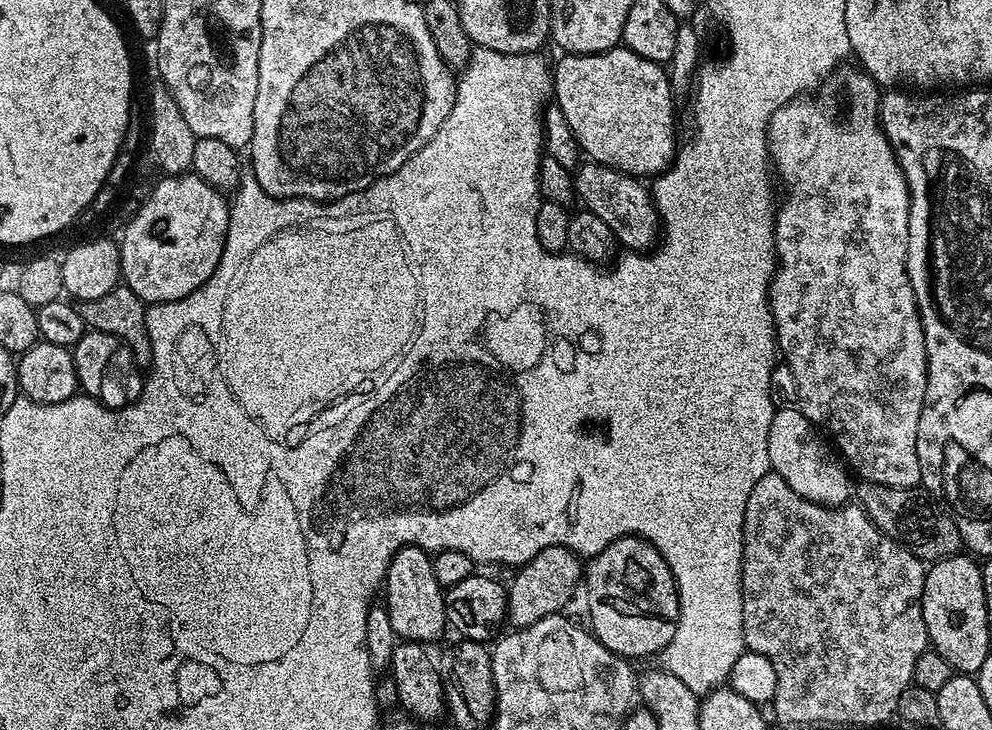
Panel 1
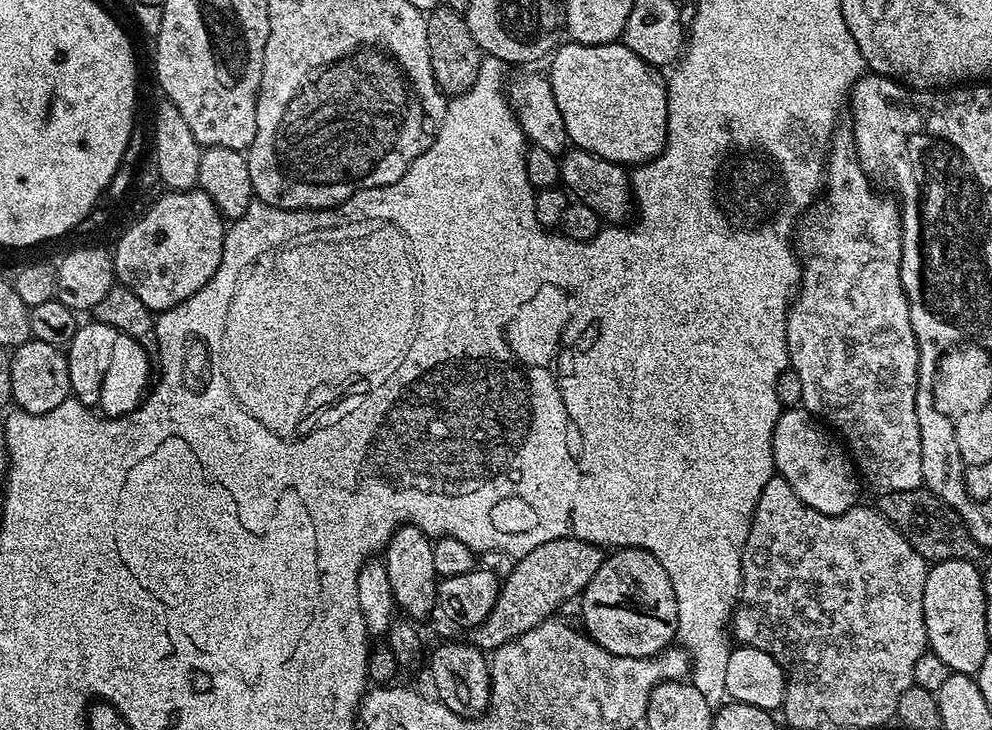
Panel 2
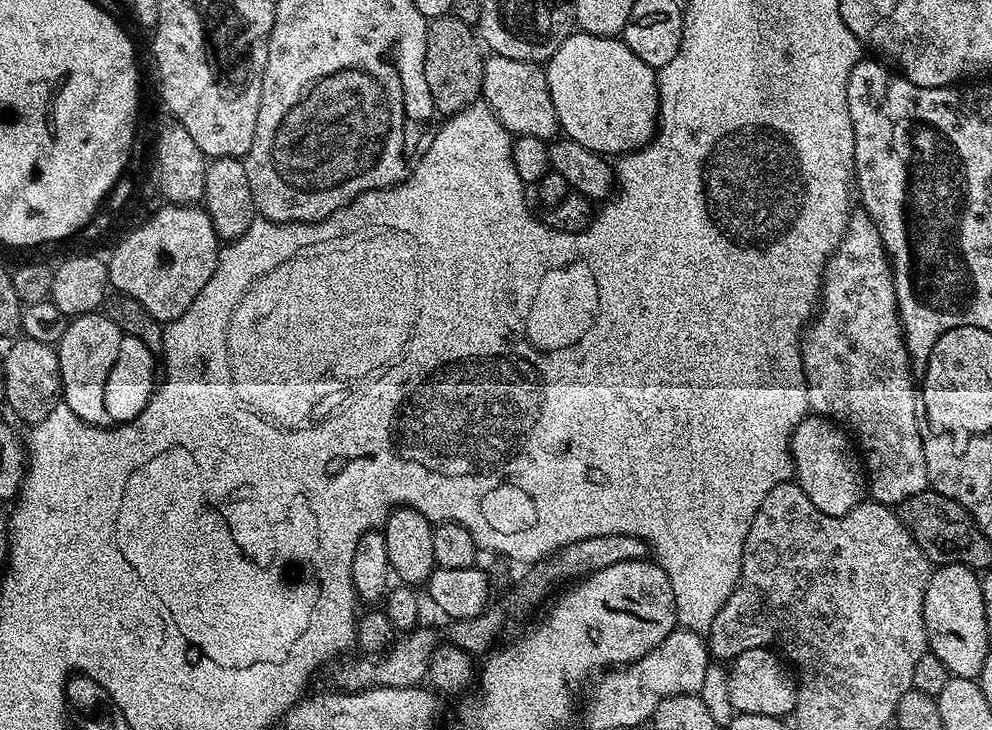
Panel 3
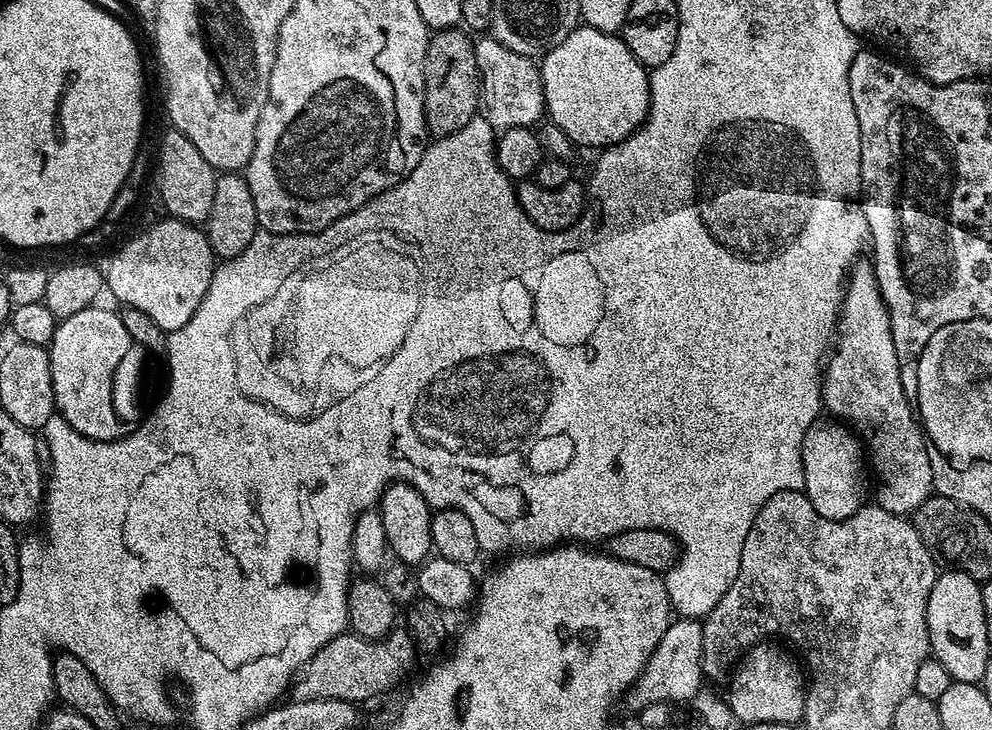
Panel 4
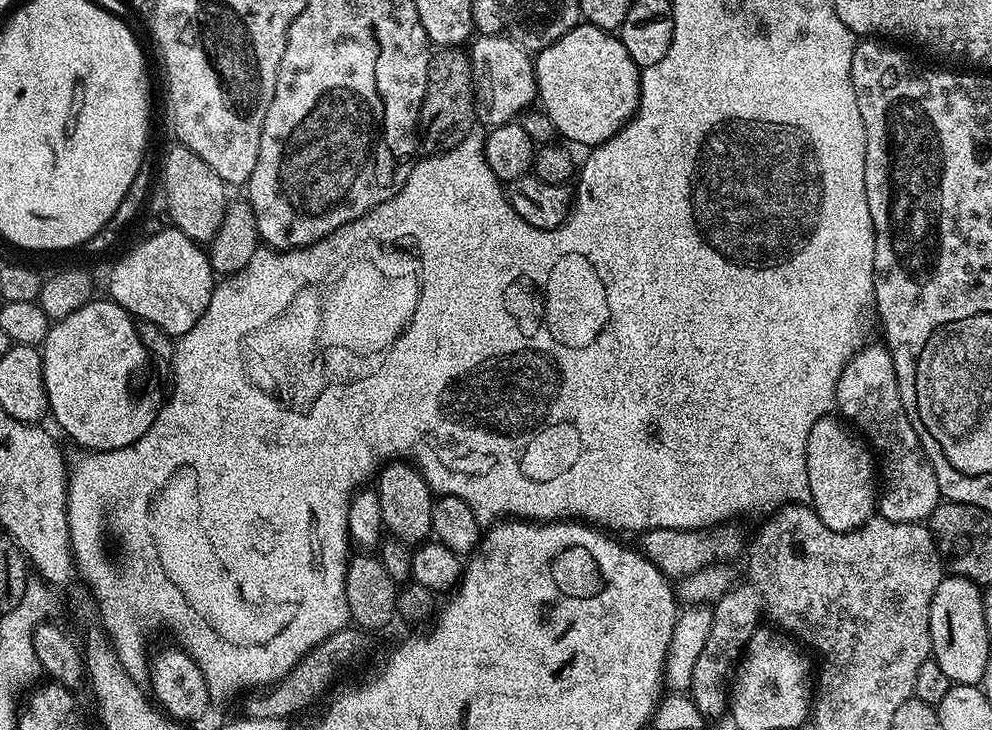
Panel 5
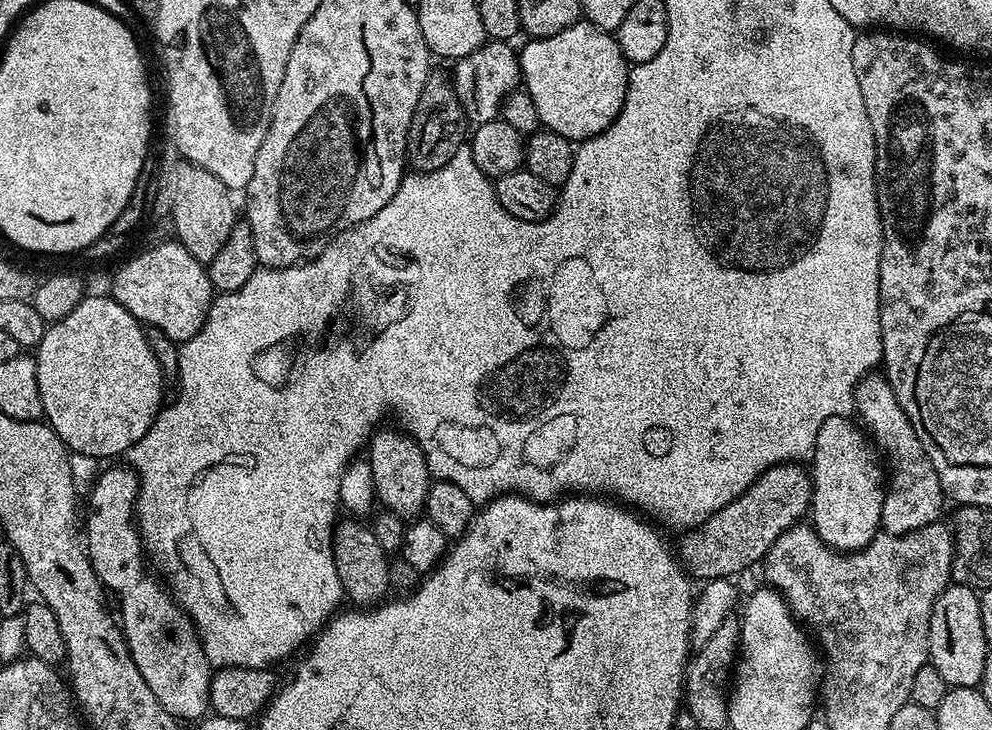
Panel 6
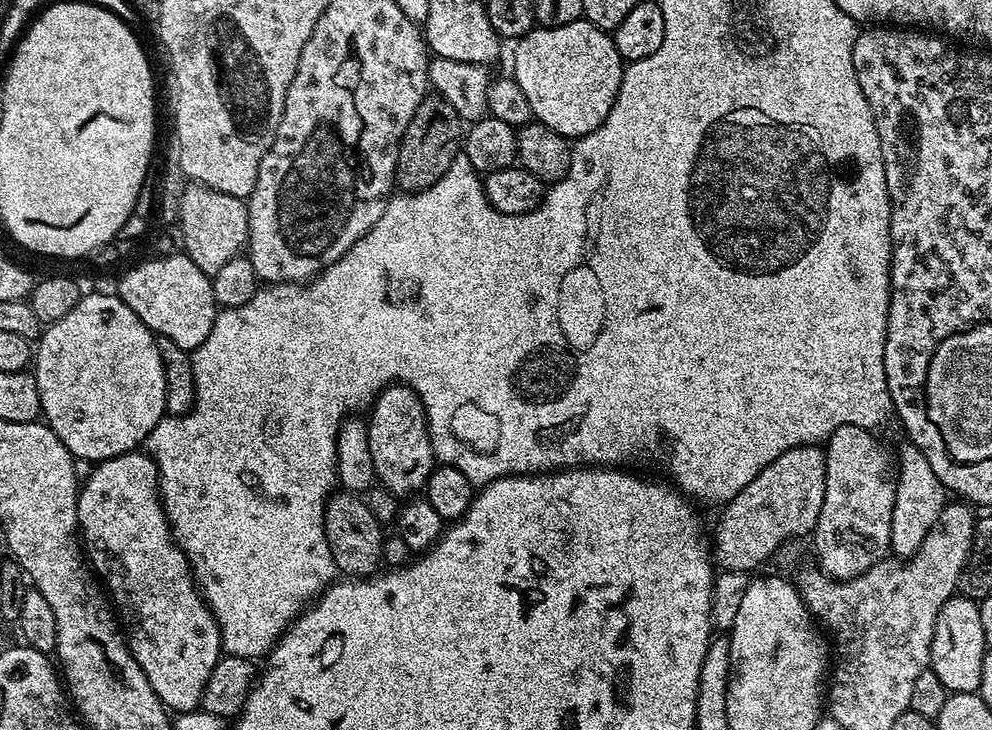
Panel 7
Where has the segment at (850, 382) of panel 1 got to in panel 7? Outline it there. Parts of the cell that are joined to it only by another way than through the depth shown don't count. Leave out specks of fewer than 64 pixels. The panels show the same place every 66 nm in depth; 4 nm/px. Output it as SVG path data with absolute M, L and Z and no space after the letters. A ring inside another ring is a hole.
M904 442L898 452L898 475L896 477L896 493L894 494L894 514L890 518L890 552L896 558L910 558L926 542L926 534L930 534L930 526L938 522L938 514L942 514L946 503L946 490L934 474L930 462L926 462L926 454L918 450L910 442Z

